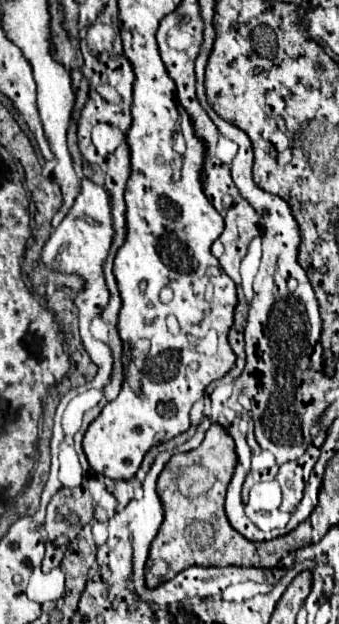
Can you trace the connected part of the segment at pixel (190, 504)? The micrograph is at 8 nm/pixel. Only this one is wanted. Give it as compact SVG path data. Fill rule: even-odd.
M213 423L199 445L191 453L173 455L163 473L159 475L157 489L163 497L165 521L151 543L151 553L145 567L147 587L155 589L161 583L173 579L177 573L191 565L201 567L227 567L227 565L245 565L245 567L277 567L279 561L291 553L291 541L263 541L253 543L237 533L229 519L225 517L225 491L233 477L237 465L235 443L229 431ZM163 561L167 571L163 575L153 575L153 565Z

